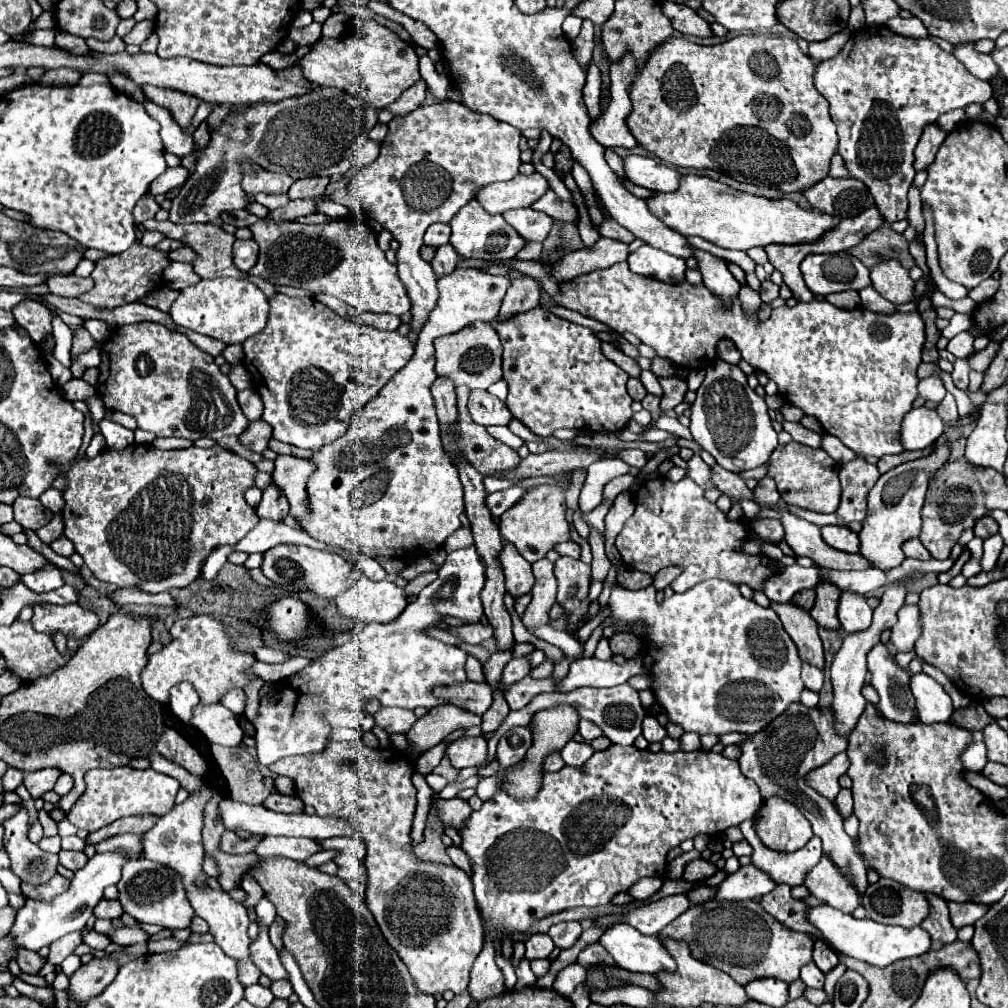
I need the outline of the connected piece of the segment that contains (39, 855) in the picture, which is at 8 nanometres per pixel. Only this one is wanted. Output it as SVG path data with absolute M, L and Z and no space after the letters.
M20 802L18 804L18 812L14 816L10 816L6 822L4 822L4 850L8 852L10 860L12 860L12 866L10 870L26 884L32 884L32 886L40 886L40 884L46 884L48 880L52 880L58 872L56 868L60 866L60 860L58 860L58 854L48 854L44 852L38 844L30 842L28 838L28 808Z

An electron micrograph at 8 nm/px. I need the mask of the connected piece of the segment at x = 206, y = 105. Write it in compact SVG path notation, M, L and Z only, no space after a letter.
M200 102L200 106L198 106L198 110L196 110L196 118L194 118L194 122L192 122L192 130L184 130L184 132L188 132L188 134L192 134L196 128L198 128L198 124L200 122L204 122L210 114L212 114L212 110L214 110L214 104L210 104L210 102Z

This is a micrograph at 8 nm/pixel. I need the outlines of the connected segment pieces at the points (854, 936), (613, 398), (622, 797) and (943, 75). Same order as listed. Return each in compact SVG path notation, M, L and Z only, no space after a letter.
M820 904L806 912L806 918L812 926L816 926L822 934L822 938L840 954L840 960L844 958L856 958L862 962L868 962L872 966L888 966L902 958L920 956L930 950L930 934L926 934L920 926L916 928L902 928L902 926L886 926L878 924L870 918L858 920L850 914L842 914L840 910L834 910L832 906Z
M534 308L510 322L496 322L496 332L504 346L504 380L508 382L506 406L512 410L512 416L524 422L538 436L550 436L556 428L578 428L588 432L618 432L626 428L632 420L630 404L633 399L626 392L628 374L608 360L600 350L600 340L590 328L572 324L558 318L556 314Z
M612 744L608 750L596 752L586 764L574 768L574 766L564 766L558 772L542 772L542 784L540 790L534 798L512 798L504 788L500 788L494 798L486 800L482 804L480 810L472 812L470 818L464 822L464 826L460 828L460 838L462 838L462 850L468 854L470 864L472 864L472 884L474 884L474 896L478 902L478 910L480 916L484 920L484 928L486 928L486 940L482 946L482 952L478 954L472 970L470 970L470 984L468 984L468 994L472 996L474 1002L482 1002L486 998L492 996L500 996L506 992L504 986L504 974L502 970L496 966L496 946L494 940L498 938L500 942L504 940L504 936L514 936L514 934L522 934L526 932L534 922L550 916L550 914L558 914L562 910L568 908L576 908L576 906L600 906L600 904L608 904L610 898L618 892L626 892L636 880L644 878L644 876L656 876L662 878L666 874L666 856L670 852L670 848L680 846L684 840L694 838L698 832L704 832L708 836L720 834L730 826L738 826L744 820L752 820L756 816L756 812L762 806L762 796L758 792L758 786L754 780L746 778L740 772L740 766L736 760L728 760L716 752L704 752L704 750L694 750L694 752L650 752L650 750L640 750L636 746L628 746L628 748L620 748L618 744Z
M864 26L862 32L870 34L870 40L866 40L866 42L870 42L870 46L868 46L868 44L856 44L856 36L852 36L834 58L822 60L822 62L816 64L816 70L814 70L814 86L816 86L816 90L818 90L818 92L828 100L828 104L830 104L830 116L832 116L834 124L838 126L838 138L840 138L838 154L844 158L844 164L846 164L850 176L856 178L856 180L860 180L860 182L864 182L864 184L868 186L868 190L870 190L870 194L872 194L872 198L874 198L874 204L876 204L880 216L886 220L886 224L892 224L892 222L896 222L896 220L904 220L904 218L906 218L906 210L908 210L908 198L906 198L906 194L908 194L908 188L910 188L910 184L912 184L912 180L914 180L914 174L916 174L916 170L914 170L914 166L912 166L912 164L914 164L914 148L916 148L916 144L918 144L924 128L926 128L928 124L936 122L938 116L942 116L942 114L946 114L946 112L950 112L950 110L964 108L966 104L972 104L972 102L984 104L986 100L992 98L992 86L990 86L988 82L982 82L982 80L974 78L970 72L966 72L966 68L964 68L952 54L944 52L944 50L942 50L936 42L932 42L932 40L904 38L904 36L894 34L888 26Z

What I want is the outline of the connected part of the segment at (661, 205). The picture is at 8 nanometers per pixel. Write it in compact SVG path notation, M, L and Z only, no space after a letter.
M686 174L680 178L680 186L674 192L654 192L646 198L650 214L662 220L668 228L682 236L700 236L720 248L750 250L752 246L768 244L800 244L816 242L826 230L836 226L836 218L820 214L816 210L804 210L788 198L768 200L738 192L708 176Z

